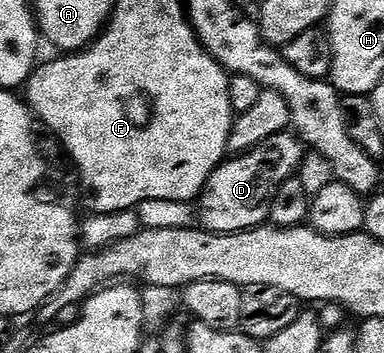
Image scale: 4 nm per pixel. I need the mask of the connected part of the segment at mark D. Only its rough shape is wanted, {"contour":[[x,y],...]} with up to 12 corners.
{"contour":[[281,132],[226,159],[199,197],[200,227],[247,232],[269,220],[302,141]]}

